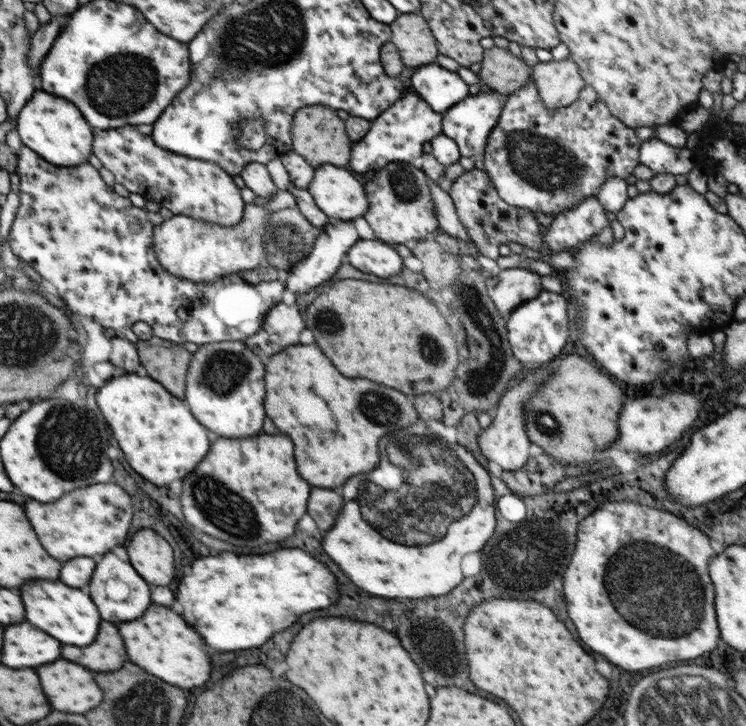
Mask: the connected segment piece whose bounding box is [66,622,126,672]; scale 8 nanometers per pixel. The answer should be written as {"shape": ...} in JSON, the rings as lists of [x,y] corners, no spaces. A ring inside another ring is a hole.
{"shape":[[[110,622],[102,624],[102,636],[90,644],[90,648],[66,646],[66,660],[74,660],[76,664],[86,664],[86,668],[96,672],[118,670],[126,662],[126,652],[122,638]]]}

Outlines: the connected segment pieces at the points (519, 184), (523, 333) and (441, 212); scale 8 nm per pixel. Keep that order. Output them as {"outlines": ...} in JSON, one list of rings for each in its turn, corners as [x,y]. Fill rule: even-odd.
{"outlines":[[[[532,76],[526,85],[508,94],[509,98],[502,108],[496,127],[490,131],[483,154],[486,173],[504,202],[534,213],[544,212],[554,216],[586,197],[597,195],[606,179],[612,176],[625,179],[639,166],[642,142],[636,136],[636,129],[618,120],[591,87],[585,87],[573,104],[546,110],[538,97]]],[[[542,289],[536,298],[524,303],[512,311],[506,319],[508,340],[512,346],[512,352],[516,359],[524,364],[526,371],[536,369],[560,354],[569,336],[569,320],[566,310],[568,300],[562,296],[562,293]]],[[[431,179],[428,184],[430,193],[432,193],[432,203],[435,204],[434,212],[439,222],[439,228],[458,241],[468,242],[468,233],[458,218],[452,197]]]]}

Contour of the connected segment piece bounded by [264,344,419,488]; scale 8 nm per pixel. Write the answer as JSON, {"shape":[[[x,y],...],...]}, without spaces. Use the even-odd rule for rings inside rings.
{"shape":[[[286,346],[282,352],[270,356],[266,362],[266,414],[274,420],[274,424],[284,430],[288,438],[294,442],[296,468],[300,476],[318,488],[336,488],[342,486],[350,476],[374,470],[378,464],[378,442],[390,430],[412,426],[418,419],[413,405],[413,396],[402,394],[398,390],[380,386],[376,382],[364,378],[344,378],[330,360],[316,348],[308,346]],[[310,390],[312,390],[312,408],[310,412]]]}

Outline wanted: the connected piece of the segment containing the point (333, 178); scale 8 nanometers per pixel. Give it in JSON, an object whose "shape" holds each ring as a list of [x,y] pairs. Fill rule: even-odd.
{"shape":[[[326,164],[315,168],[314,178],[307,189],[312,194],[318,208],[333,220],[353,221],[368,212],[368,199],[366,199],[364,186],[352,173],[342,167]]]}

